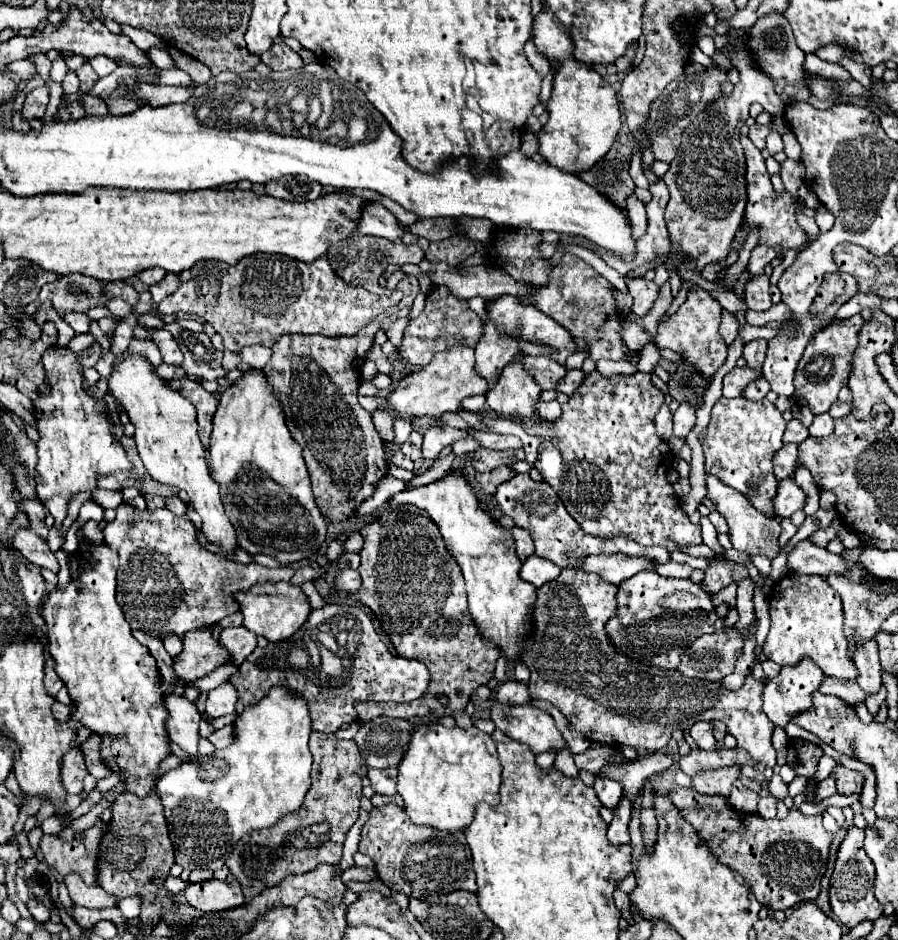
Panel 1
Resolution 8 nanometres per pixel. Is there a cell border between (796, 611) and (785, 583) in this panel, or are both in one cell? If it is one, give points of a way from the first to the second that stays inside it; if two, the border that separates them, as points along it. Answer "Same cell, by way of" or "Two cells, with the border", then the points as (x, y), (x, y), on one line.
Same cell, by way of (783, 592)

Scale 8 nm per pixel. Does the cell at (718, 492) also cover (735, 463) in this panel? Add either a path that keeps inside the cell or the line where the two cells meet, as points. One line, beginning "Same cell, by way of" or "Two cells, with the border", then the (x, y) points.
Two cells, with the border (706, 475), (712, 474), (723, 484), (744, 494), (757, 510), (764, 512), (765, 516), (776, 517)

